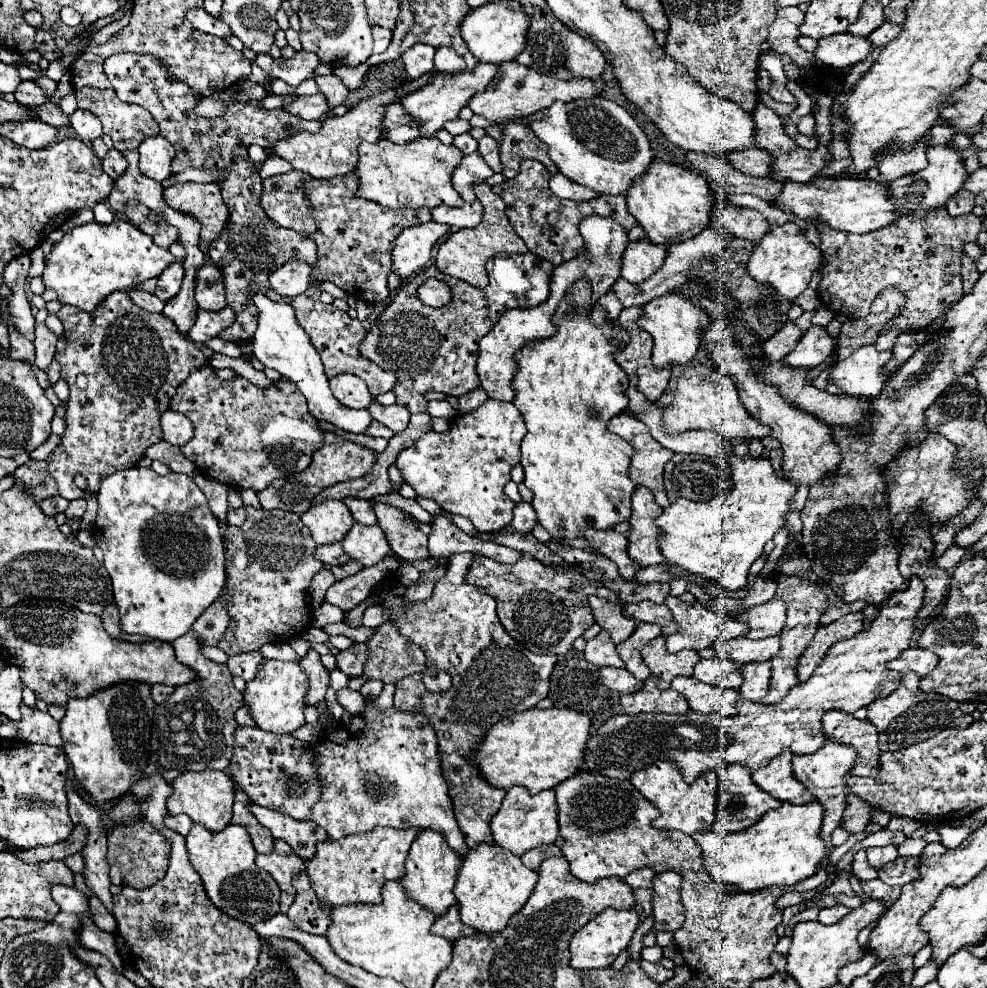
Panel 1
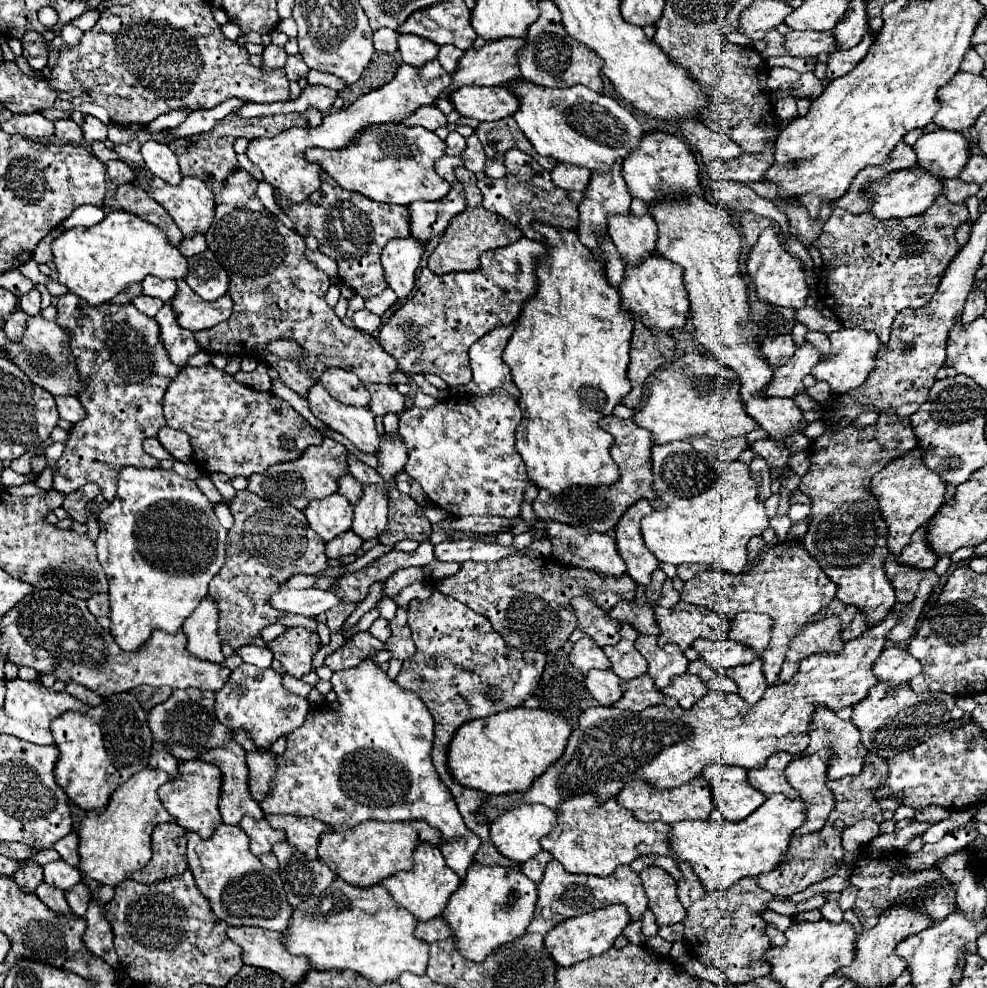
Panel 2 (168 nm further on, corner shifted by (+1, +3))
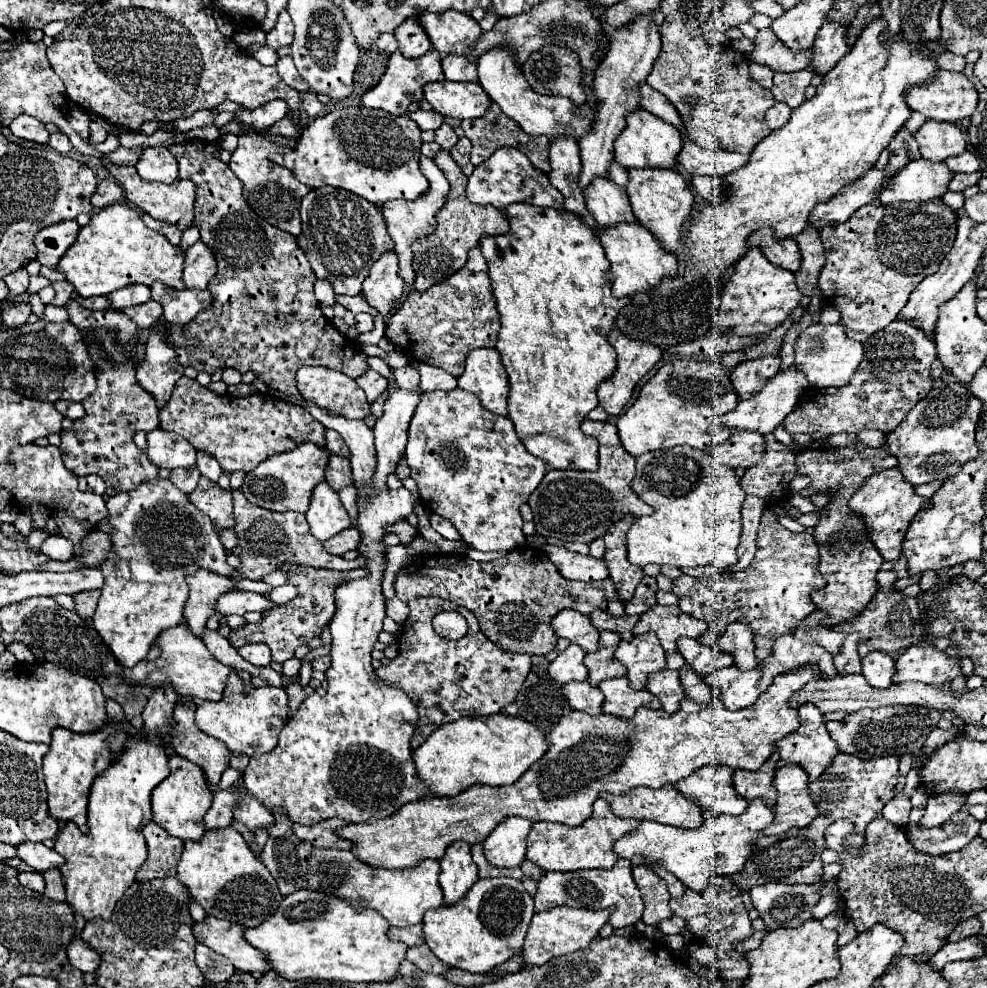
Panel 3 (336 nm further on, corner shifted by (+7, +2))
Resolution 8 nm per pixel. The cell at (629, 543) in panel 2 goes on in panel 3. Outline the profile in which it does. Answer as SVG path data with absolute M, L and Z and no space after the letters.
M625 515L603 537L603 541L607 545L605 563L609 567L609 575L611 575L613 583L617 583L621 601L629 601L635 593L635 587L643 579L643 569L629 563L629 559L627 559L627 531L633 525L633 521L635 521L633 515Z

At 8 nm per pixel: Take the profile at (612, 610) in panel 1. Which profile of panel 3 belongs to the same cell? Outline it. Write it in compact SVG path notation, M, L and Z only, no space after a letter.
M565 609L553 617L553 629L571 643L581 645L587 653L593 653L599 645L599 631L591 625L591 619L575 609Z

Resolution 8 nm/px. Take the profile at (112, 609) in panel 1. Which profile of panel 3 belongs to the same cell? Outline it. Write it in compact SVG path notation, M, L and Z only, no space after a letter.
M85 591L85 593L77 593L75 597L77 603L77 613L81 617L91 617L97 609L97 601L99 601L99 591Z

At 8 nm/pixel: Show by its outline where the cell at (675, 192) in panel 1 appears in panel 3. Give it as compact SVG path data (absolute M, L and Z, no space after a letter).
M637 109L637 113L629 115L629 125L617 137L615 141L615 161L629 169L675 169L677 157L683 149L683 137L669 125L667 121L661 121L659 117L653 117L653 113L645 109Z

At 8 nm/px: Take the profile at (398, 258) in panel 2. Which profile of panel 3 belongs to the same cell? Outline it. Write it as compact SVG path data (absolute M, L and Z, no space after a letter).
M395 251L383 253L371 267L369 277L363 283L363 295L371 307L383 313L387 323L389 311L393 311L403 297L405 283L399 277L399 259Z

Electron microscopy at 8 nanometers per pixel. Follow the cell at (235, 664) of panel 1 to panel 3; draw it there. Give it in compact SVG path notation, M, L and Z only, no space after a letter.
M253 643L237 649L243 659L247 659L253 665L269 665L271 663L271 651L265 643Z

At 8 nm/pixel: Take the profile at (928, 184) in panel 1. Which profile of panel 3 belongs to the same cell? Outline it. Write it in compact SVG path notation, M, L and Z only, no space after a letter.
M927 121L915 133L915 139L919 143L921 157L927 161L945 161L961 155L967 147L967 135L957 125L939 121Z

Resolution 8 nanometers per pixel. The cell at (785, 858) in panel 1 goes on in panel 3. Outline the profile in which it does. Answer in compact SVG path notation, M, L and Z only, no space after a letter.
M753 799L749 801L749 807L743 815L717 815L715 819L703 821L703 825L697 829L681 829L655 821L641 821L641 827L635 833L629 833L621 841L617 841L615 851L621 857L631 859L633 865L643 865L643 861L657 863L671 871L685 887L693 891L703 891L709 885L711 877L729 877L743 871L755 847L755 839L761 837L761 831L773 821L775 809L769 807L763 799Z

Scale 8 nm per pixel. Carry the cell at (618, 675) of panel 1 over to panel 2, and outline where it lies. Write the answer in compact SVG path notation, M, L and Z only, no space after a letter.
M591 670L585 674L585 688L589 694L601 704L601 706L611 706L623 696L621 690L621 678L613 676L611 670Z

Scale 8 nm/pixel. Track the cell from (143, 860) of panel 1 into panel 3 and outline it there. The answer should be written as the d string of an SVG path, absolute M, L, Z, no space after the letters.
M147 823L143 827L143 835L147 839L149 857L137 871L137 881L149 879L163 879L177 873L177 863L183 853L183 841L171 837L163 827L157 823Z

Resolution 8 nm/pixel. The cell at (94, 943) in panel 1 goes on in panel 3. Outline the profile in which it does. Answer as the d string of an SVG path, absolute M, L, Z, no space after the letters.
M19 873L19 881L27 887L27 889L33 889L37 893L43 893L45 891L45 881L43 881L43 875L41 873Z

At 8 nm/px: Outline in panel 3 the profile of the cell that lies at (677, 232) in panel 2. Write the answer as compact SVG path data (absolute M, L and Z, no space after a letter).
M633 169L633 173L629 173L627 195L637 221L655 235L667 253L677 255L681 247L681 229L693 211L693 193L685 179L671 169Z

